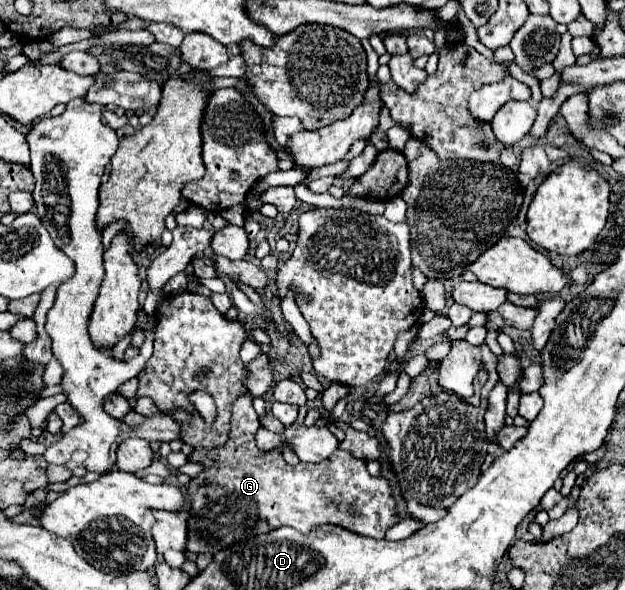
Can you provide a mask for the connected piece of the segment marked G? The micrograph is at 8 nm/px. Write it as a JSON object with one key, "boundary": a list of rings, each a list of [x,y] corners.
{"boundary":[[[244,394],[232,408],[232,434],[228,442],[216,450],[196,448],[190,456],[192,462],[204,464],[204,472],[188,484],[192,506],[188,518],[190,552],[216,554],[236,542],[282,526],[310,534],[310,530],[322,524],[338,524],[362,536],[384,538],[386,530],[400,522],[390,482],[370,476],[364,460],[338,450],[328,462],[290,466],[280,450],[258,450],[255,434],[260,427],[258,414],[252,408],[252,396]]]}

